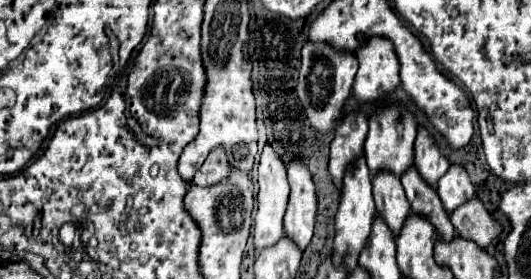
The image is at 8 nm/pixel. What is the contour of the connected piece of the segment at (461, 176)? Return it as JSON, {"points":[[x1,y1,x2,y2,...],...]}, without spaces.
{"points":[[452,165,446,175,438,181,438,195,446,213,452,213,456,207,474,197,474,187,462,167]]}

